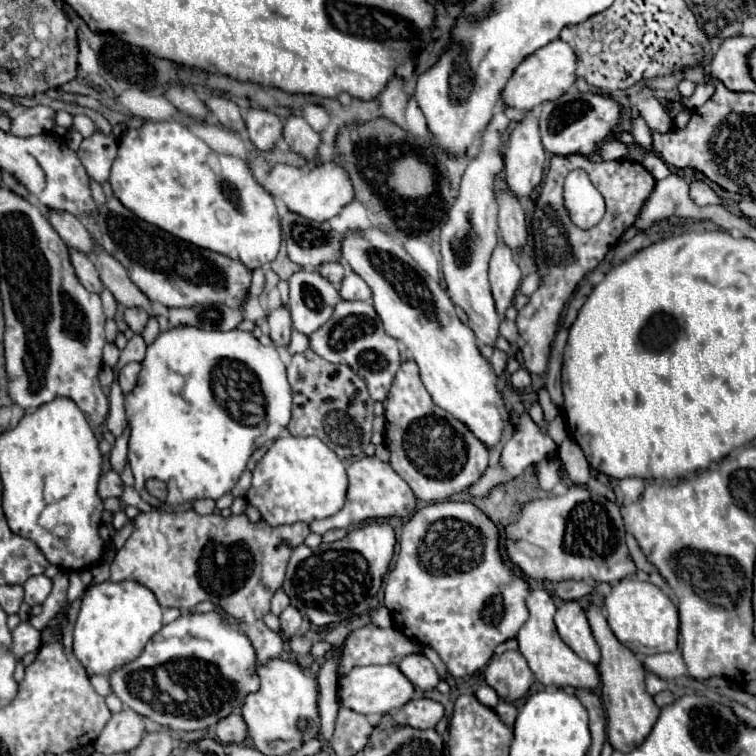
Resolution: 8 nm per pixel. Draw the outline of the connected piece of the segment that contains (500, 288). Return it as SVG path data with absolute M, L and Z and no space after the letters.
M498 237L498 245L492 251L488 279L490 279L492 295L496 301L496 311L498 315L504 315L504 311L512 305L522 273L520 273L520 267L516 265L514 251L502 241L502 237Z

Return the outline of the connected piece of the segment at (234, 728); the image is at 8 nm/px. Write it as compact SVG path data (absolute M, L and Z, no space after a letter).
M230 713L228 717L216 723L214 733L220 743L242 743L248 731L246 731L246 723L240 717L240 713Z

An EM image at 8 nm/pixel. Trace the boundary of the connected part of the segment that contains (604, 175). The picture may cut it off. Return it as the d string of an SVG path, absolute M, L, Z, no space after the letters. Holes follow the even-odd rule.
M568 155L568 157L552 157L550 169L542 183L542 191L536 199L536 207L532 213L532 237L534 237L534 259L536 267L542 275L540 287L530 295L530 301L524 309L518 311L516 325L520 333L520 351L524 357L524 367L530 373L544 375L550 355L550 345L556 335L560 313L576 289L578 281L592 271L606 253L620 241L622 233L636 221L640 207L648 199L650 191L654 189L654 177L644 169L644 165L618 159L618 161L602 161L602 163L586 163L582 155ZM574 169L590 169L590 181L606 199L606 215L604 219L592 229L578 229L564 207L564 179Z

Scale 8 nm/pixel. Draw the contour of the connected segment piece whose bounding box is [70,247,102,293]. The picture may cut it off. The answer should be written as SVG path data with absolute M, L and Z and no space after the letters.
M70 247L70 263L74 267L74 273L78 277L78 281L92 293L100 293L102 291L102 281L98 277L98 271L94 267L94 263L90 261L90 257L74 247Z

